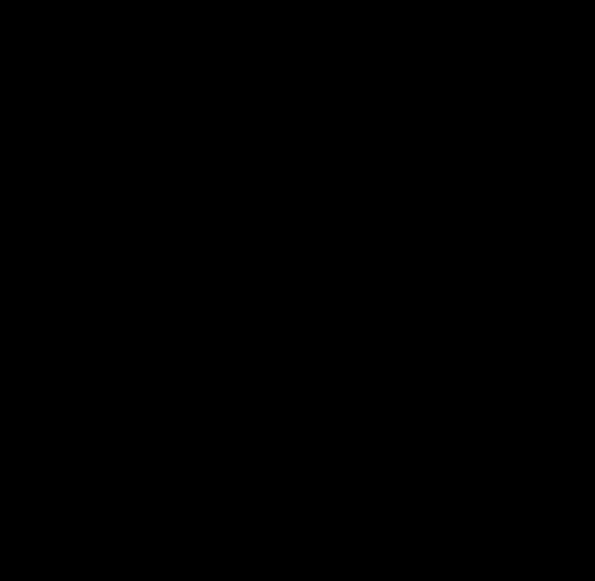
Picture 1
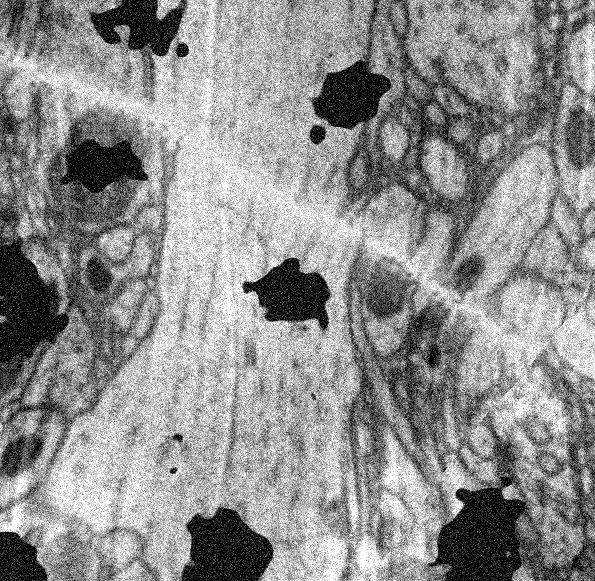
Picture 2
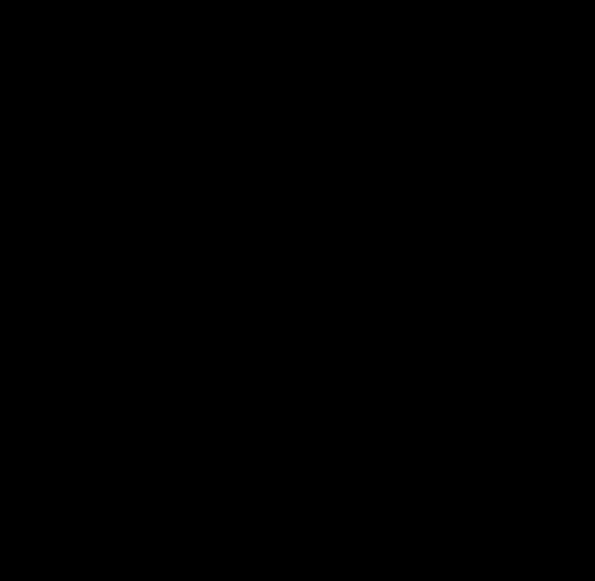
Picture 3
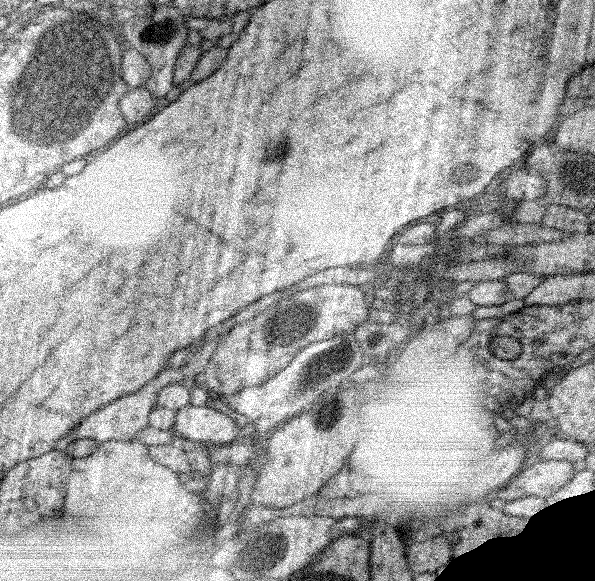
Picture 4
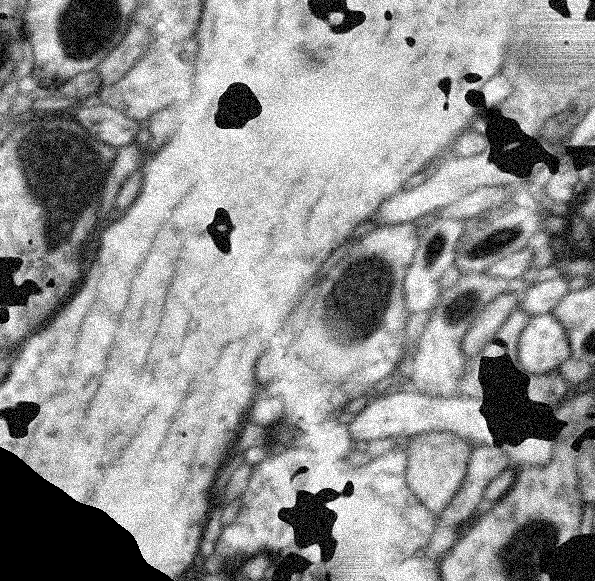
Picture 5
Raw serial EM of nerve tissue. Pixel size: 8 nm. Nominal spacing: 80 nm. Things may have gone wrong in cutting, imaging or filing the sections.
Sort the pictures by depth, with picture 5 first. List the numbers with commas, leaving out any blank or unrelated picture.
5, 2, 4

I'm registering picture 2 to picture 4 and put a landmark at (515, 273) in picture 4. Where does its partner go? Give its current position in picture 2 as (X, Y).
(472, 477)

